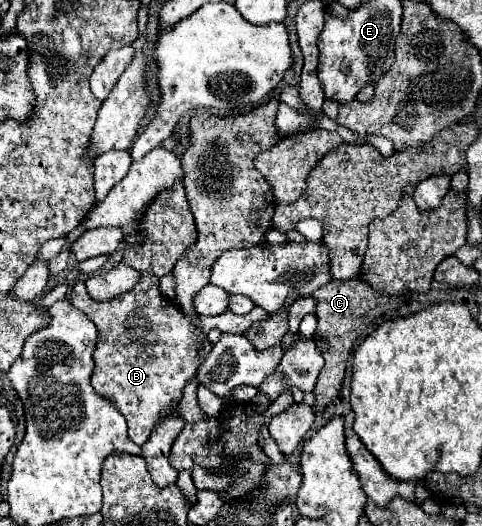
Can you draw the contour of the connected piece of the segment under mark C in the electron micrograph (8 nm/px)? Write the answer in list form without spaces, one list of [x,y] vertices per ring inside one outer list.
[[[352,278],[352,280],[330,280],[322,288],[314,290],[312,298],[316,300],[316,318],[318,318],[314,342],[326,360],[318,384],[314,388],[316,406],[318,406],[314,410],[320,412],[340,394],[344,372],[346,372],[346,360],[350,356],[354,342],[362,338],[364,330],[370,324],[374,324],[378,318],[382,318],[392,310],[398,310],[408,300],[408,296],[382,296],[370,284],[366,284],[366,280]]]

